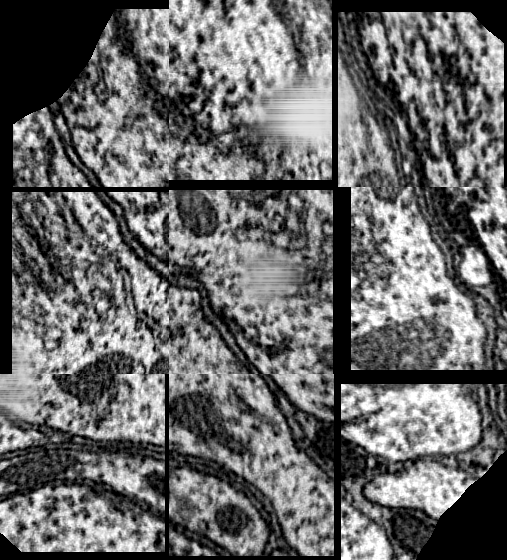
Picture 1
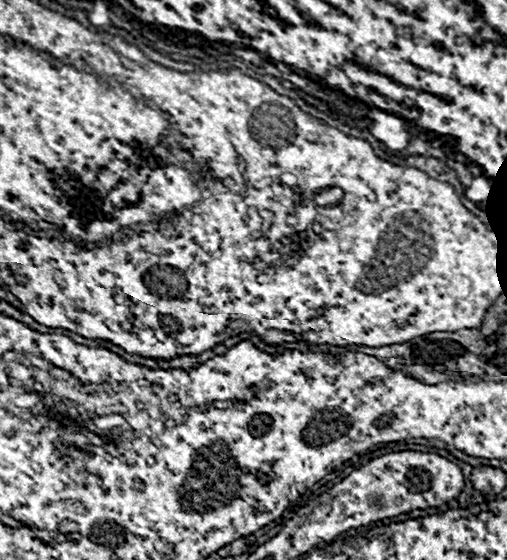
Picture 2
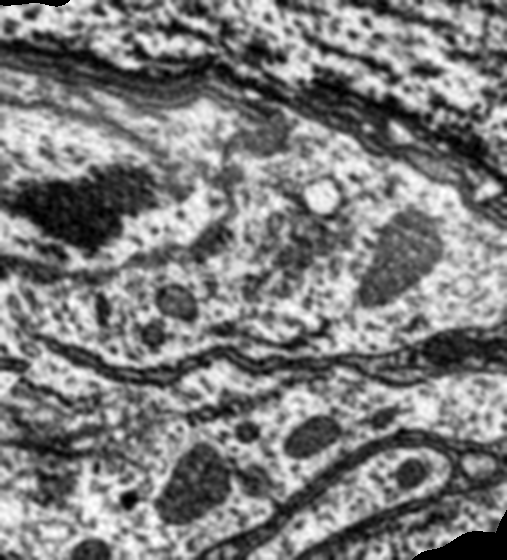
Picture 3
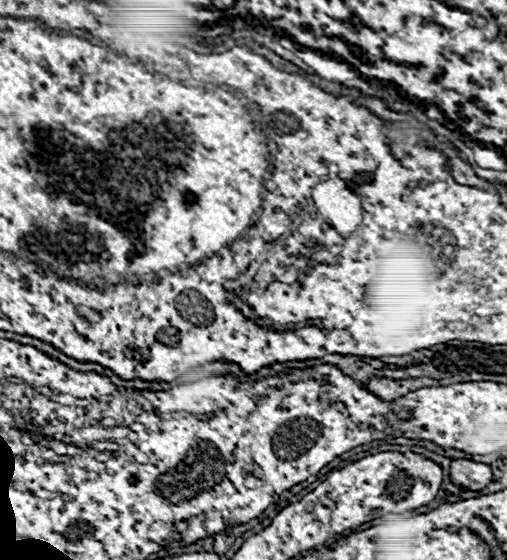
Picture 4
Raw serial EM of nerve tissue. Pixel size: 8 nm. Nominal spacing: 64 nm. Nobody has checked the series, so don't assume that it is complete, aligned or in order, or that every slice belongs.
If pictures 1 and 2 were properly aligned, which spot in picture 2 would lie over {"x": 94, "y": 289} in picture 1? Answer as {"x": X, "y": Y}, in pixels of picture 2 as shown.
{"x": 142, "y": 417}

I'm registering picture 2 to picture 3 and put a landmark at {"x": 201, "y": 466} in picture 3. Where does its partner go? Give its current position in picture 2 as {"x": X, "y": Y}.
{"x": 214, "y": 461}

